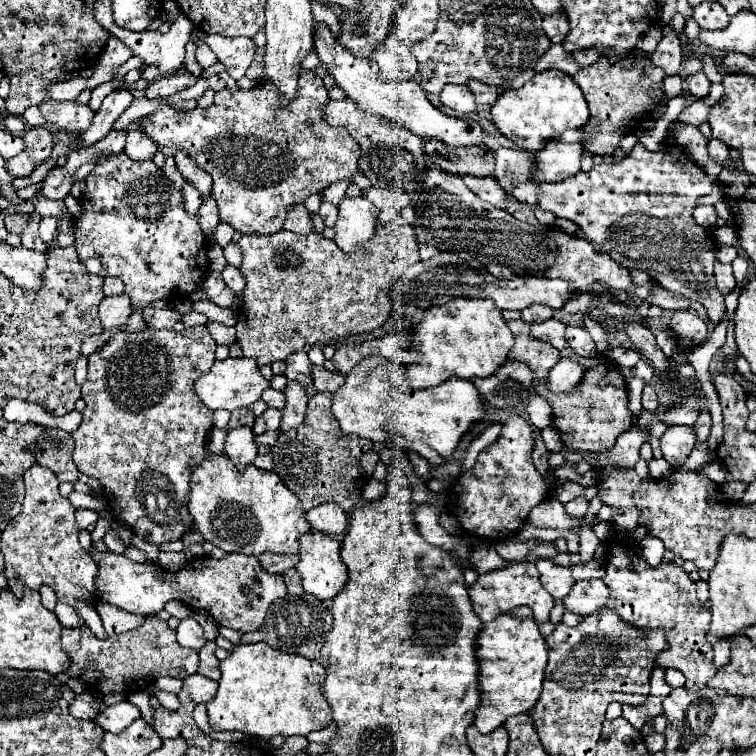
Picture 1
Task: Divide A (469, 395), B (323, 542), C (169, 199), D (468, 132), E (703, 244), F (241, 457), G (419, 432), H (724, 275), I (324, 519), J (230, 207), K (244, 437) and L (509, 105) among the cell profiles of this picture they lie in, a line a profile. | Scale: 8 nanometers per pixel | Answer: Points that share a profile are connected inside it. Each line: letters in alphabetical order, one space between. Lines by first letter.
A G
B
C
D
E
F K
H
I
J
L

